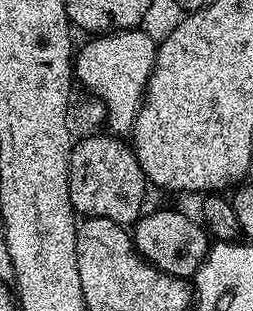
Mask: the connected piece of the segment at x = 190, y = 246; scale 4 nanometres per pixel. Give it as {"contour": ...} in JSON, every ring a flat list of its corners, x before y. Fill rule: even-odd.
{"contour":[[161,208,158,212,146,211,141,219,132,225,133,245,147,263,168,276,192,278,199,266,203,266,211,247,209,233,196,219,194,220,187,213,176,212,173,208]]}

